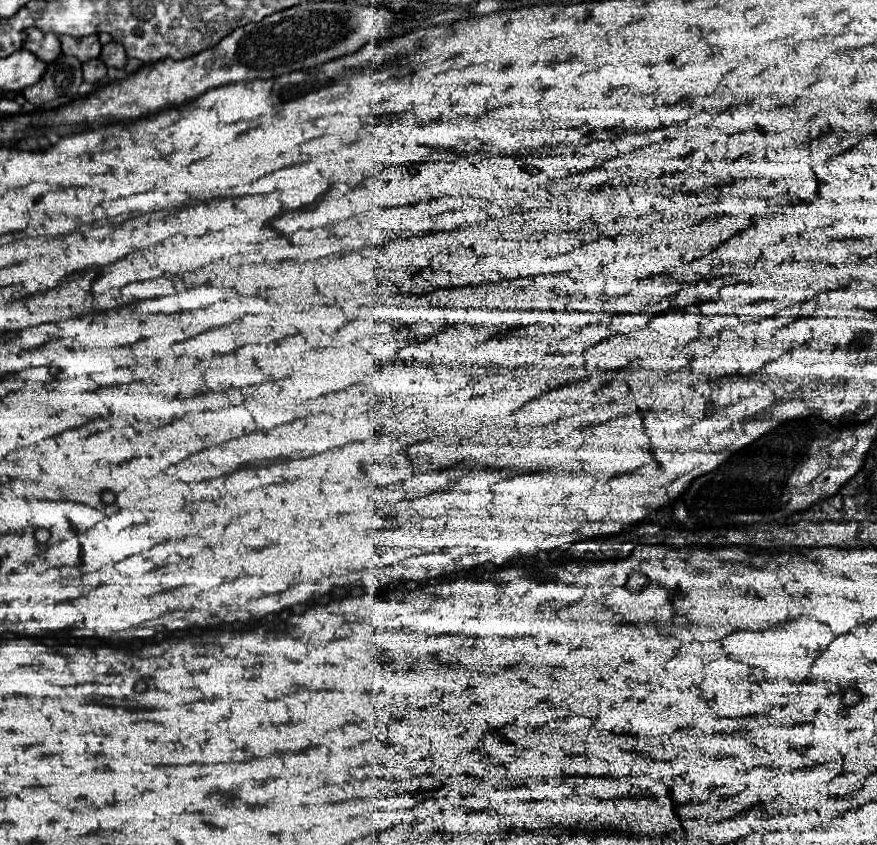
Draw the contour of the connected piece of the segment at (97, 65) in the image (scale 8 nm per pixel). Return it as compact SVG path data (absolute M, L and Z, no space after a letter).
M99 58L87 60L87 62L83 62L83 76L87 82L97 84L107 76L107 66L103 66L103 62Z

